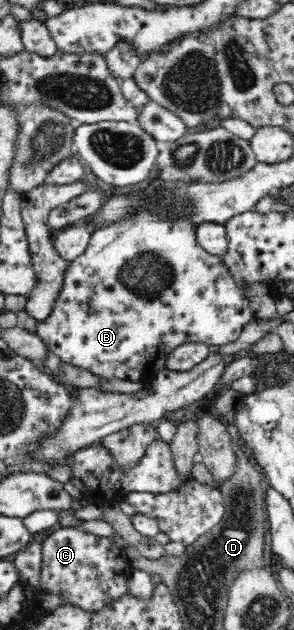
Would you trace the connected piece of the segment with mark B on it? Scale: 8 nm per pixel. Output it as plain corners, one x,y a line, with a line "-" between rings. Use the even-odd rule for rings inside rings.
143,210
138,214
133,214
130,219
121,220
116,224
103,224
92,232
87,249
69,263
69,267
66,268
62,280
62,289
49,317
37,322
34,331
43,341
49,353
56,355
60,361
83,368
100,378
141,382
148,386
153,383
156,375
161,370
167,368
167,358
177,347
189,343
204,344
209,347
231,344
237,341
245,325
252,320
254,320
254,314
251,312
249,301
242,293
242,289
240,289
235,278
231,276
226,263
222,260
222,257
205,251
197,243
195,228
185,220
179,220
179,218
176,220
167,218
165,220
165,218
159,218
159,216
149,214
147,210

